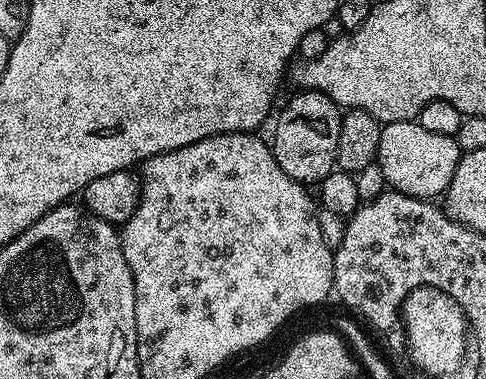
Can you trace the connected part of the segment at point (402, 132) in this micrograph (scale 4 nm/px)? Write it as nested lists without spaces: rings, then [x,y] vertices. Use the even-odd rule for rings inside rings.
[[[407,119],[381,126],[375,164],[380,167],[384,182],[391,190],[432,201],[448,190],[461,154],[453,136],[430,133],[430,129],[422,129],[419,121]]]

